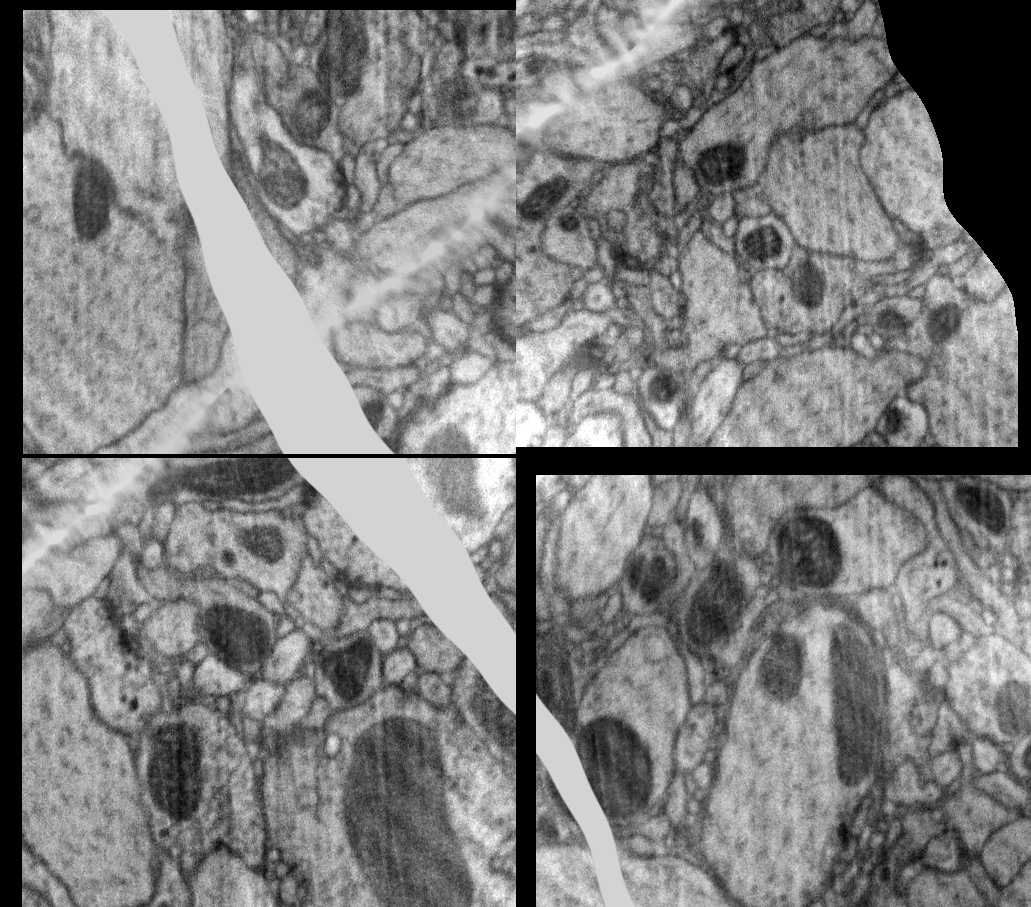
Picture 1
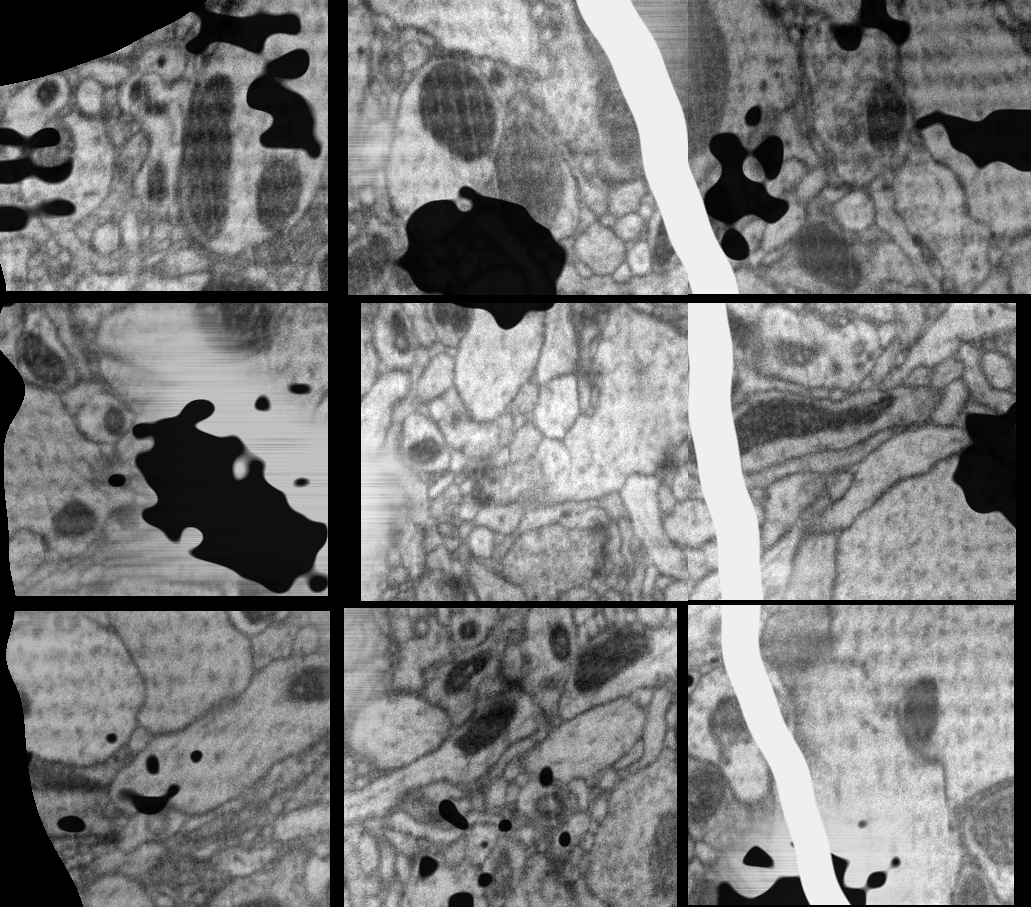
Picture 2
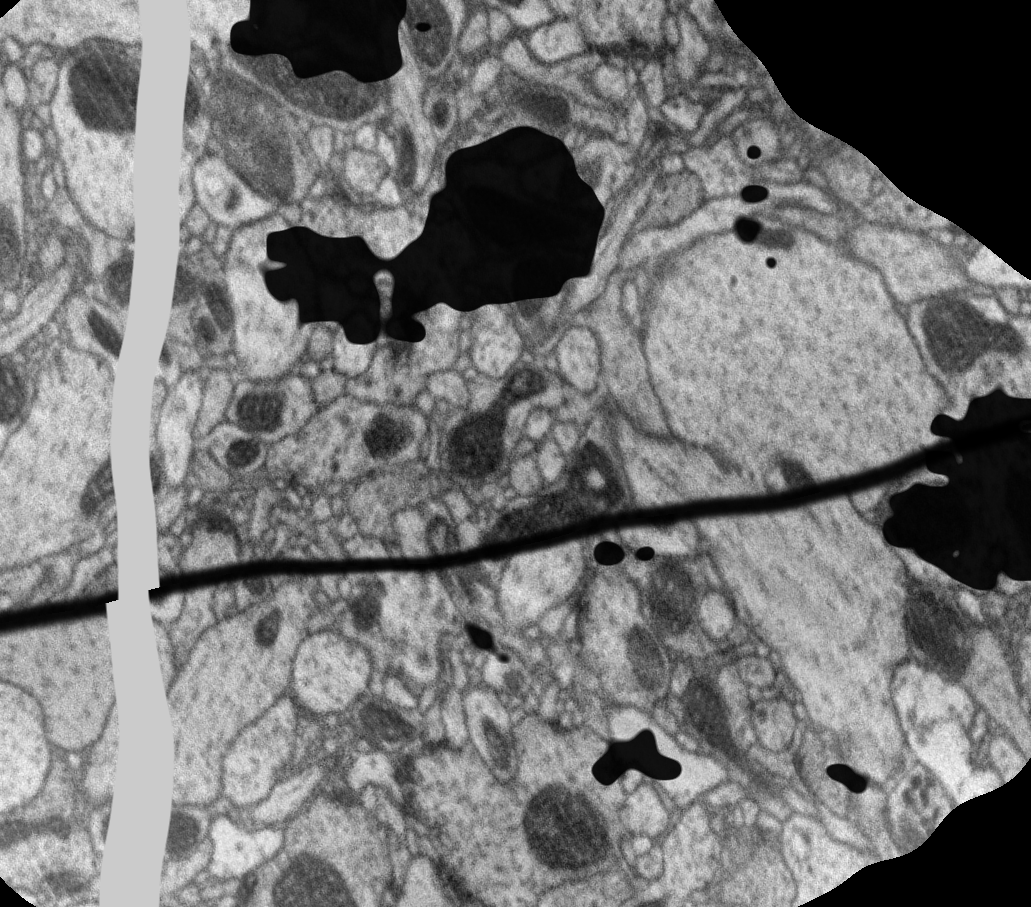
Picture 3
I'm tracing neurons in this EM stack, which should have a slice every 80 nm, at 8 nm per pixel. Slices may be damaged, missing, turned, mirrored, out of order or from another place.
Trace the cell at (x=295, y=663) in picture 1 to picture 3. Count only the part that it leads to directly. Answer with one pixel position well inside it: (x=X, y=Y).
(x=484, y=76)

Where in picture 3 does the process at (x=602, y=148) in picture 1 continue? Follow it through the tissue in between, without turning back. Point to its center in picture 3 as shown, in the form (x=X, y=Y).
(x=330, y=669)

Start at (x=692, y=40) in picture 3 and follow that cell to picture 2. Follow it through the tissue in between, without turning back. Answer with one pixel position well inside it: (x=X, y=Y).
(x=976, y=315)

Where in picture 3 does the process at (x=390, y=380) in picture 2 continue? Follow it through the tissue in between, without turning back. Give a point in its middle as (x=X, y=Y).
(x=181, y=412)

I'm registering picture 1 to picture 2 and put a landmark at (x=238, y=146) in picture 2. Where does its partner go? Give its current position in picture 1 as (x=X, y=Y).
(x=825, y=720)

